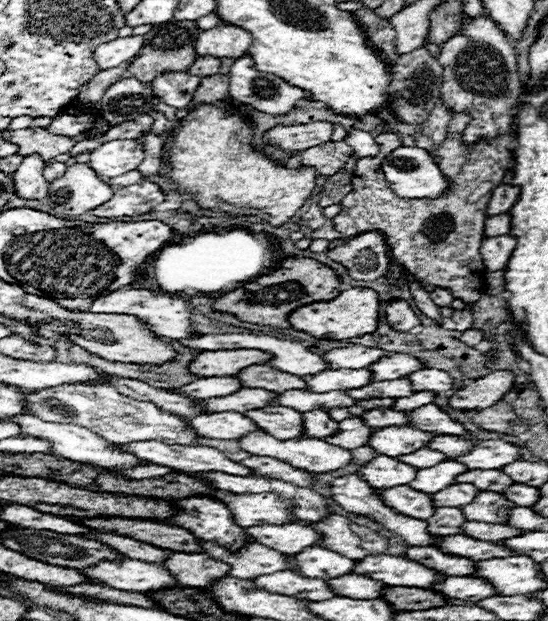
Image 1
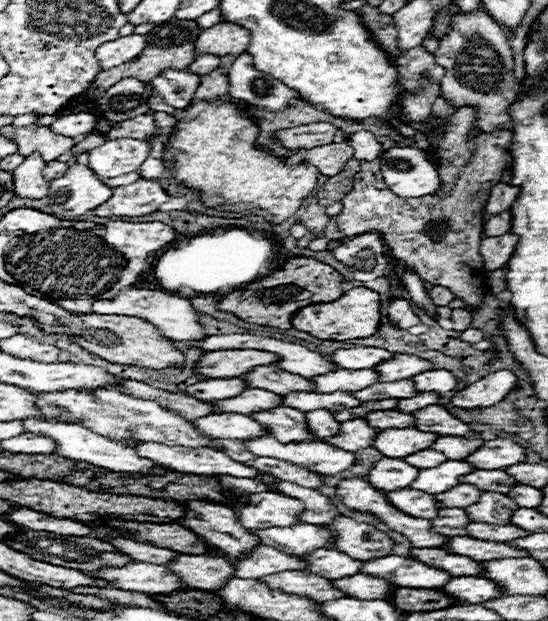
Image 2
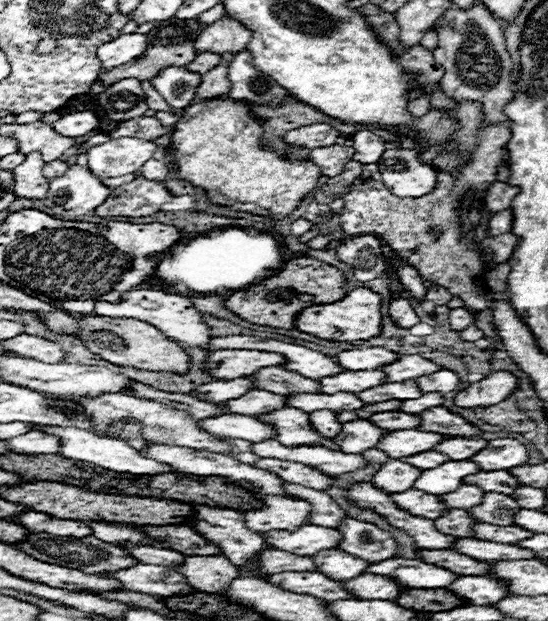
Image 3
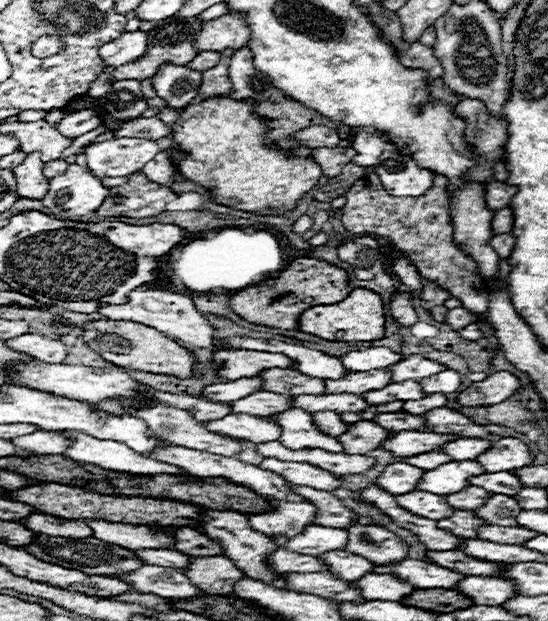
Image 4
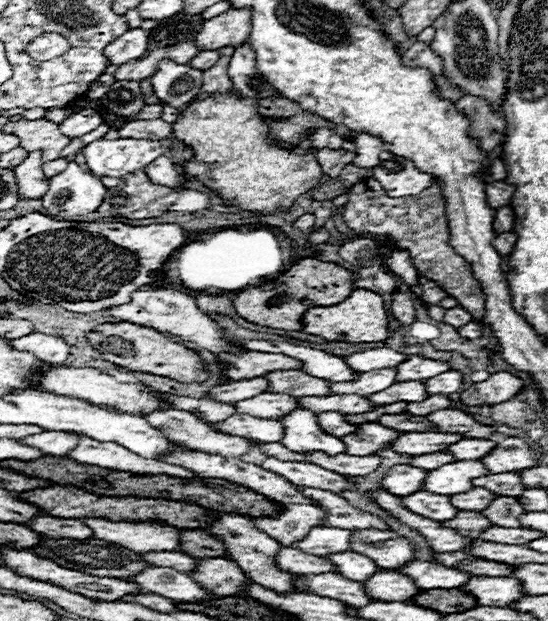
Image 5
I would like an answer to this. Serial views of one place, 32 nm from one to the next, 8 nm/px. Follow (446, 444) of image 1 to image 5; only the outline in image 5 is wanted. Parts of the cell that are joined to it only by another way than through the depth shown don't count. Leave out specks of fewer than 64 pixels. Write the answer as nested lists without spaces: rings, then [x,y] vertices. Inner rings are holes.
[[[464,438],[448,448],[456,460],[472,460],[472,458],[484,458],[496,448],[496,442],[482,440],[482,438]]]

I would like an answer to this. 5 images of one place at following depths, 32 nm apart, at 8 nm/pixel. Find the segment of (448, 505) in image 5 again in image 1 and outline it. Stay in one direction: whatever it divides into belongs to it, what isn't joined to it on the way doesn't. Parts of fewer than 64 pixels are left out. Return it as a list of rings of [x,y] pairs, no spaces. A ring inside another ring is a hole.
[[[396,486],[392,490],[376,490],[376,492],[384,494],[384,500],[388,500],[388,504],[394,510],[400,510],[400,514],[408,514],[410,518],[428,520],[436,510],[430,494],[412,490],[410,486]]]

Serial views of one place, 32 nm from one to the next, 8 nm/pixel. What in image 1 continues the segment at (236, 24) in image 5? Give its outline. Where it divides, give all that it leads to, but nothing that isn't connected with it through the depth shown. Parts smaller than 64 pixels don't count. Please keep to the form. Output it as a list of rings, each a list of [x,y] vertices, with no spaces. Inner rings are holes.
[[[218,24],[210,30],[200,32],[196,40],[196,54],[216,58],[240,58],[248,52],[250,44],[252,44],[250,32],[234,24]]]

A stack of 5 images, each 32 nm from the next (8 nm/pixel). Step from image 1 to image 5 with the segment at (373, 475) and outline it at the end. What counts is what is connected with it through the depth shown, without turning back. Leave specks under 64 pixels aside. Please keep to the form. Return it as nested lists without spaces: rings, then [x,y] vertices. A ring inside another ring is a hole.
[[[398,464],[398,466],[394,466],[394,468],[388,472],[388,476],[382,480],[382,484],[384,484],[384,488],[386,488],[390,494],[410,496],[410,494],[422,490],[424,480],[426,480],[426,474],[428,474],[426,470]]]

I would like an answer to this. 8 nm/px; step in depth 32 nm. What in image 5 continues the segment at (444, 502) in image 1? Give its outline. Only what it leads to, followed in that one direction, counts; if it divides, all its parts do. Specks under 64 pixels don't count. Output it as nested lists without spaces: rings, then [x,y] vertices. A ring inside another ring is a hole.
[[[472,488],[470,492],[456,494],[452,496],[452,504],[458,510],[472,510],[472,512],[482,512],[490,506],[490,502],[496,498],[496,494],[484,490],[484,488]]]

